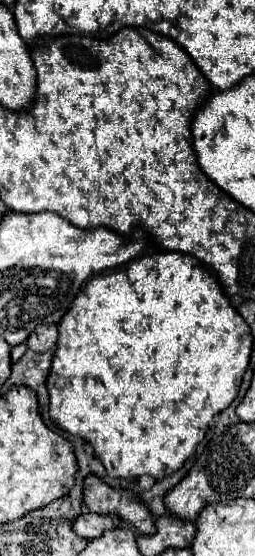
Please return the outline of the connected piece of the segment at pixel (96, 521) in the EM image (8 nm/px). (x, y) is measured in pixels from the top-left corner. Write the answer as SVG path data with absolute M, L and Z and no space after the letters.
M82 514L74 520L74 532L86 540L98 538L102 536L106 530L114 530L120 528L120 518L112 516L112 514Z

